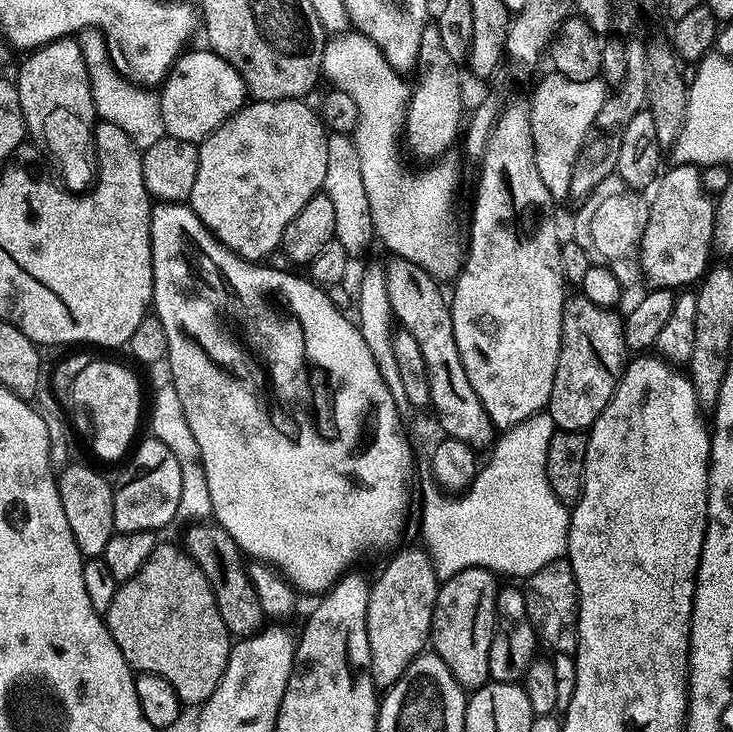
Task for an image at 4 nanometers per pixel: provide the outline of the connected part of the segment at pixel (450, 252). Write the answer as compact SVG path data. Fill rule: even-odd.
M349 30L336 35L329 35L324 41L322 54L322 76L329 80L331 87L345 91L357 106L357 124L354 131L354 141L361 163L362 183L369 199L369 214L373 218L375 235L379 243L389 248L389 253L406 258L418 266L422 266L430 275L437 278L455 277L462 267L462 236L456 233L456 220L452 217L452 199L456 196L456 168L452 164L432 162L425 172L415 176L406 165L400 161L400 144L402 148L402 133L404 118L408 111L410 99L409 85L404 85L405 77L386 62L384 55L361 32Z

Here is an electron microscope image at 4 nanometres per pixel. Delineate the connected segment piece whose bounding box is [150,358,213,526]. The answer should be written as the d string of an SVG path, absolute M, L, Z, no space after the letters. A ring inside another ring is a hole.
M168 358L157 361L150 366L154 384L154 402L150 412L150 428L153 439L169 447L171 454L178 461L181 471L181 497L178 498L176 511L177 523L188 522L190 526L205 523L212 516L213 503L210 502L210 490L206 481L205 467L202 466L201 450L191 433L190 424L186 421L185 410L179 401L178 390L174 387L173 371Z

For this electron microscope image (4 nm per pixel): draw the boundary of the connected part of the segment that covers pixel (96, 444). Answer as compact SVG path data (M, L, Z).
M89 359L86 370L74 378L72 398L75 407L80 407L88 415L92 423L92 432L96 437L92 440L92 448L100 460L123 461L129 455L134 441L137 439L136 431L140 428L140 380L124 364L115 364L112 360Z

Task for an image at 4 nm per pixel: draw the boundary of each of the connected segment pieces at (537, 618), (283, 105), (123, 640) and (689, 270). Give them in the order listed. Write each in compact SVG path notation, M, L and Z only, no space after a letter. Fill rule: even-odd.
M561 558L542 566L533 576L527 577L523 585L526 602L526 619L536 632L537 641L553 653L572 656L576 651L576 627L580 621L580 592L576 588L574 570L567 559Z
M303 99L257 100L245 103L222 126L218 126L199 145L198 174L190 207L196 217L212 231L220 243L244 260L263 261L279 249L280 239L290 226L294 214L321 191L326 175L326 154L329 133L317 109Z
M157 543L150 558L146 558L146 566L142 566L134 578L123 581L117 587L106 613L106 623L114 642L118 642L118 650L122 650L122 658L126 658L133 670L166 678L166 682L174 686L181 705L201 705L210 698L210 694L214 694L226 670L234 640L226 622L222 622L222 614L218 614L212 581L206 578L191 554L179 543L176 544Z
M676 164L666 172L655 181L650 196L646 226L640 239L640 271L652 288L680 290L695 285L710 267L708 254L714 250L714 200L705 192L697 165Z

